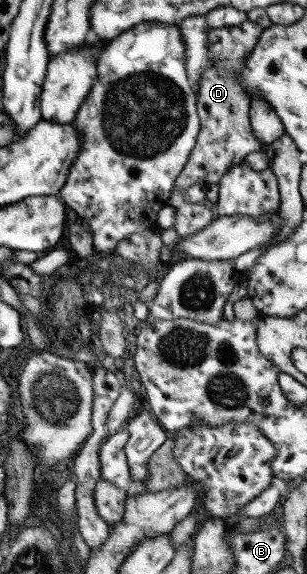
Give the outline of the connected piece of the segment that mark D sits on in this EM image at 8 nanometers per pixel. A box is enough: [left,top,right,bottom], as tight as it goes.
[173,20,266,191]

